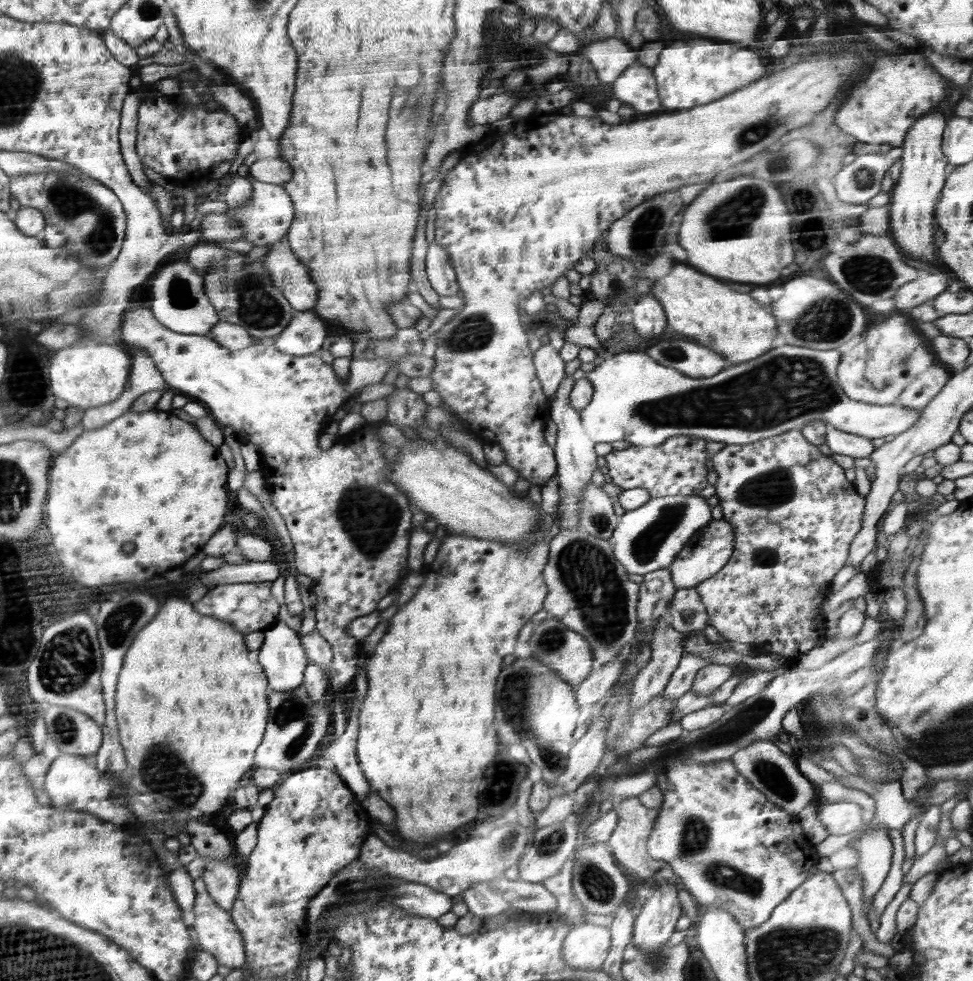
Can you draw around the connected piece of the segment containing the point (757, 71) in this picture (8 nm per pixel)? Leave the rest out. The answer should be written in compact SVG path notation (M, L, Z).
M686 40L686 42L676 42L672 46L666 46L660 52L658 64L652 73L657 84L657 93L664 106L662 110L666 108L686 110L698 105L708 105L756 82L766 74L754 50L732 42L712 44L708 40Z

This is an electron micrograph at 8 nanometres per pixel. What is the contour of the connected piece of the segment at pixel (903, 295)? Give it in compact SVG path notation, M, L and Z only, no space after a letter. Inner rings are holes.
M938 269L922 273L920 277L907 285L903 285L894 297L894 311L909 313L915 306L931 301L946 291L949 270Z

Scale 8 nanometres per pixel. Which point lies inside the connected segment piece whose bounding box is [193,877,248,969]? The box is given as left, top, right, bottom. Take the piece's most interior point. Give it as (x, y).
(218, 933)

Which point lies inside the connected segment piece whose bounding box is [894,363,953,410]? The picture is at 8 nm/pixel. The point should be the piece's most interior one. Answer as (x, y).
(924, 387)

